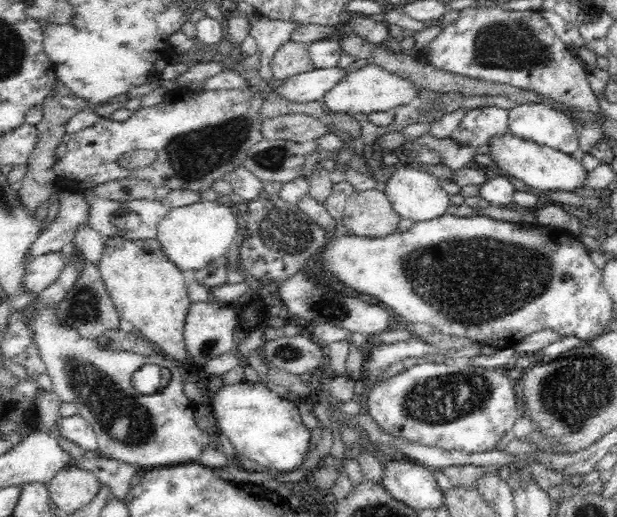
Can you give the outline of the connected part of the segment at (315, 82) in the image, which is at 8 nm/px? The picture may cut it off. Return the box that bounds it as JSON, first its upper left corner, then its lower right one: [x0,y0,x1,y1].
[275,58,369,103]

